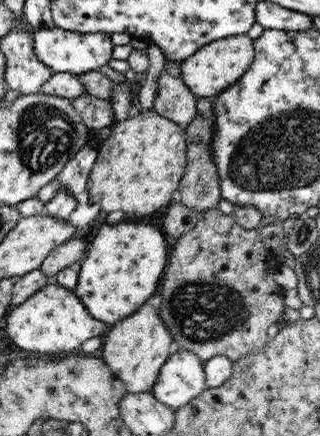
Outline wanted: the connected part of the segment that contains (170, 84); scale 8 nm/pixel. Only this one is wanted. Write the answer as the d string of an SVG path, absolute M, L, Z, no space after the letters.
M162 71L157 80L157 95L151 110L179 124L189 124L197 116L197 97L183 82Z

